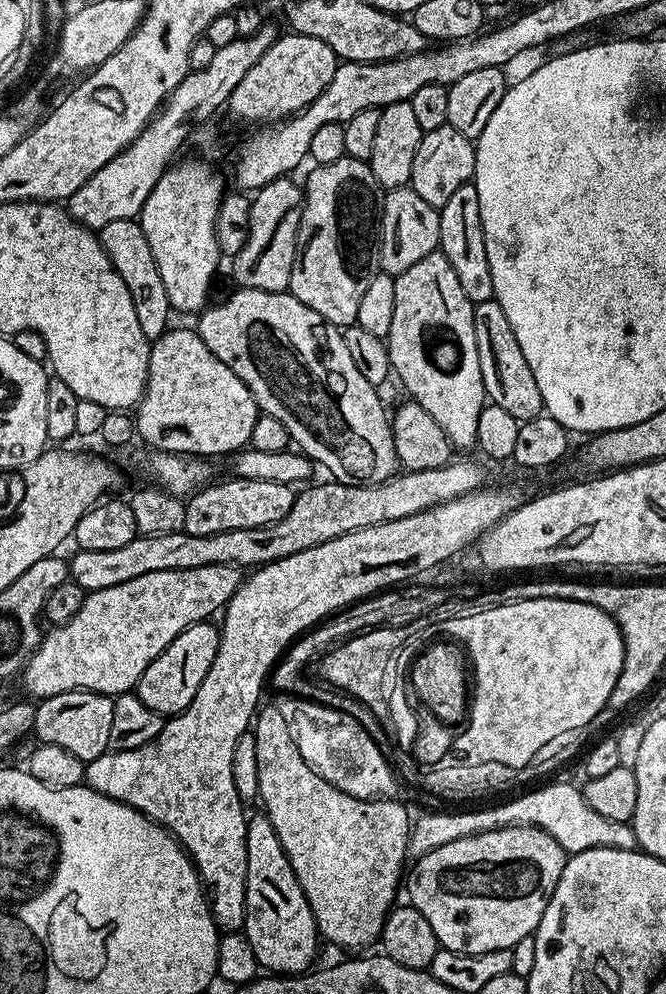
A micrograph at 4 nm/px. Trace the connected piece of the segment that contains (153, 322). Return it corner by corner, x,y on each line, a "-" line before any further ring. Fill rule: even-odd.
136,220
109,222
98,229
98,235
104,249
118,270
122,282
126,282
126,290
130,290
130,298
134,302
134,314
138,314
138,322
142,326
142,334
151,342
158,339
170,327
168,315
174,309
170,298
166,298
166,286
162,282
162,274
158,274
158,262
154,262
154,254
150,250
150,242
146,242
146,234

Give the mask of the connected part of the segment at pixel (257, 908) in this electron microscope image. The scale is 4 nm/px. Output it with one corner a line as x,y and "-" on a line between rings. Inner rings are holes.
259,815
247,819
246,918
242,932
261,969
275,975
303,975
313,967
320,943
316,920
273,824
267,815

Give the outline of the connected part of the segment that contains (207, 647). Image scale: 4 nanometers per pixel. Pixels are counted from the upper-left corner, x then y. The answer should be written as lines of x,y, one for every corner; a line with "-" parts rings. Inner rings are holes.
210,622
195,624
178,636
140,675
135,687
146,706
163,716
180,713
193,701
217,653
219,629

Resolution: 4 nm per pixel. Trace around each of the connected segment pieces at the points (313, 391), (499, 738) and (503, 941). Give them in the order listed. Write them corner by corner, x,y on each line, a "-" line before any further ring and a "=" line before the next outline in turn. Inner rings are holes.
240,288
229,300
222,304
214,304
205,307
198,316
200,319
198,331
202,342
206,342
206,346
210,346
214,358
222,358
222,362
226,362
226,366
230,366
230,370
234,370
234,374
238,374
238,378
242,378
242,382
250,390
254,402
260,407
261,413
265,416
278,418
278,422
282,422
282,426
286,426
289,441
299,451
303,452
309,460
315,462
319,467
321,464
332,475
329,477
338,484
370,486
371,484
386,482
397,475
398,461
392,441
392,422
389,409
384,409
384,404
380,401
379,394
376,393
379,392
377,385
366,382
366,378
362,378
362,374
358,371
358,366
354,366
354,358
350,358
350,350
346,346
344,333
341,329
331,324
326,318
322,318
322,314
318,314
318,310
310,310
310,306
298,302
298,298
294,298
291,291
267,292
253,288
=
534,598
533,600
514,600
507,603
495,604
493,608
471,610
465,616
448,616
443,619
443,628
448,632
456,632
456,636
467,641
468,648
472,648
472,656
476,656
476,672
480,672
480,692
476,692
476,716
472,722
472,736
460,740
463,745
472,744
472,748
479,747
484,760
492,760
496,756
496,766
508,764
508,768
516,768
516,764
524,764
524,760
532,760
532,752
544,744
544,740
552,740
552,736
578,731
585,727
599,711
604,710
614,686
618,682
618,674
622,674
624,665
624,636
620,633
620,626
613,613
598,610
598,606
590,606
586,602
573,600
559,600
558,598
=
512,824
509,828
470,834
430,850
415,861
413,868
411,865
406,888
408,884
408,896
412,899
409,901
424,914
426,922
434,926
441,948
455,952
502,950
535,933
544,905
550,902
552,889
558,886
558,878
562,878
565,859
564,848
558,846
550,834
530,824

